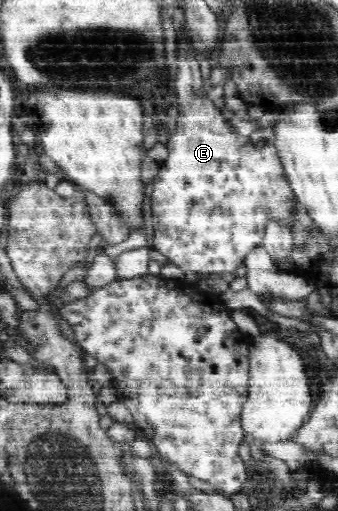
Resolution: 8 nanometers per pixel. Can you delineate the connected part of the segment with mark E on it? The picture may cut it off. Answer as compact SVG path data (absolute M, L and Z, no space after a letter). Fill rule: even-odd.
M186 26L176 41L176 94L179 119L176 119L177 135L165 139L169 150L167 159L160 163L157 175L148 190L151 197L154 249L188 274L208 273L212 276L228 271L234 272L243 265L245 255L264 239L265 226L273 218L289 223L295 207L294 191L283 177L283 166L276 145L255 149L247 137L233 133L231 125L221 117L213 103L202 95L203 77L199 70L199 59L189 42Z

